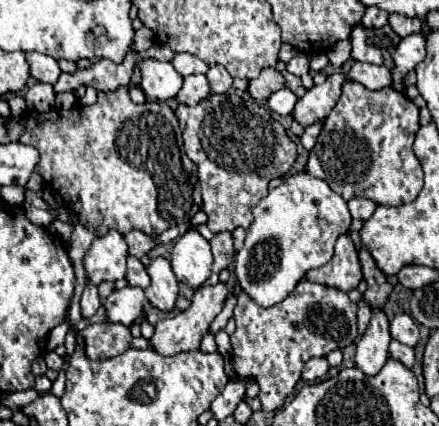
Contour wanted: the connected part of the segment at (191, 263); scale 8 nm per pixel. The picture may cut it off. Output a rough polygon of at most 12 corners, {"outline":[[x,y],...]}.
{"outline":[[194,228],[172,248],[178,282],[198,288],[212,272],[210,242]]}

